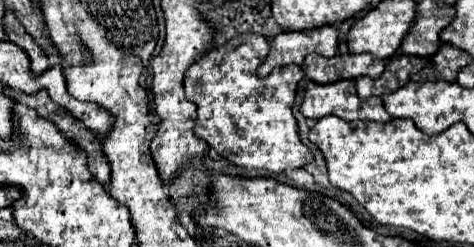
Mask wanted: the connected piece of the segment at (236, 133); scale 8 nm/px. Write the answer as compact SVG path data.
M234 36L220 48L196 60L184 76L184 92L198 106L194 134L210 144L220 156L248 170L268 170L274 174L304 168L314 162L314 154L302 144L298 122L292 114L298 82L304 78L300 66L276 68L266 78L256 76L256 68L266 60L270 44L264 36Z

